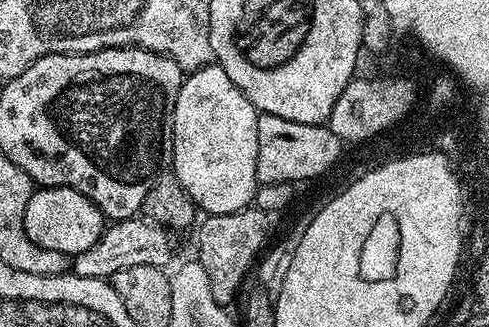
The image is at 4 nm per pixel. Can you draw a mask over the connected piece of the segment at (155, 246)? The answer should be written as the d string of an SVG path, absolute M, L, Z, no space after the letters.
M141 216L115 221L103 228L102 238L92 243L88 251L73 254L72 272L84 279L113 279L116 271L124 271L124 267L169 266L170 256L174 253L174 241L170 237L173 237L171 230Z

